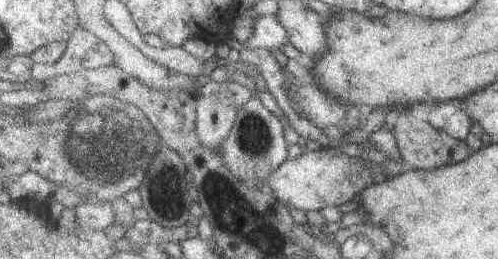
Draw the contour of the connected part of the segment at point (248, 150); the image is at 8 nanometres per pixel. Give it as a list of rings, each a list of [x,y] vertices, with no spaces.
[[[252,97],[240,110],[228,138],[220,151],[226,166],[249,188],[267,190],[270,177],[282,163],[289,159],[289,147],[285,141],[285,129],[279,117],[275,117],[258,98]]]

